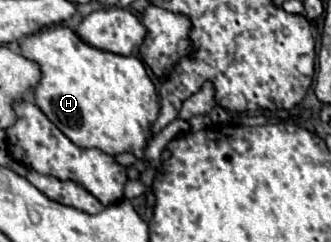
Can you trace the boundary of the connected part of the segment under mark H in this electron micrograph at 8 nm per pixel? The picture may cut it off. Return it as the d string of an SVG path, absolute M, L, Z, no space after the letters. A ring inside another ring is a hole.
M65 26L43 28L41 32L27 36L21 42L21 54L37 60L43 72L43 80L35 90L37 106L47 114L47 118L79 148L97 148L109 156L131 152L139 160L145 158L145 148L149 138L153 138L151 124L159 118L161 102L151 82L143 62L137 56L121 56L113 52L97 50L85 44L73 30Z

